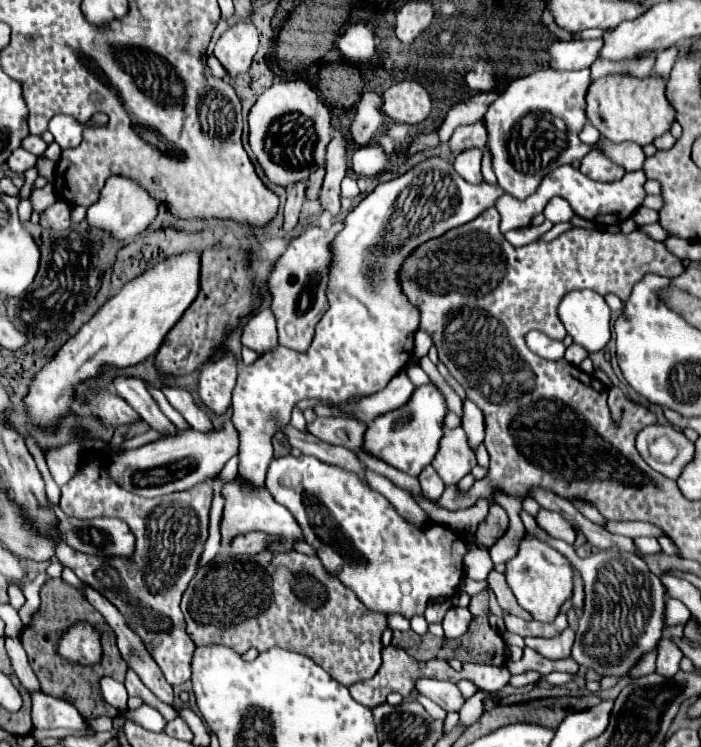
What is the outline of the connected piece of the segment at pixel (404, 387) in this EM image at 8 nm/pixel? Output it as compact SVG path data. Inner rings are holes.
M400 373L382 391L370 395L370 397L364 397L360 403L348 405L344 409L346 411L354 411L360 419L370 423L374 417L402 407L410 399L412 393L414 393L412 381L406 377L406 373Z

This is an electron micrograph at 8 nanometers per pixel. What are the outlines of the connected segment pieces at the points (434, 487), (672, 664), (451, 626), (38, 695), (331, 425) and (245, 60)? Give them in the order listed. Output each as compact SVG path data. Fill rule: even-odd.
M426 465L422 469L422 473L418 475L418 481L420 481L420 487L422 487L422 495L430 501L438 501L442 491L444 491L444 483L440 479L440 475L434 471L432 465Z
M670 639L660 641L660 645L658 645L656 673L662 675L662 677L666 677L666 679L672 679L680 671L680 659L682 657L684 657L682 651Z
M450 607L444 621L442 621L446 639L462 637L468 631L470 619L472 619L472 615L470 615L470 611L466 607Z
M32 691L32 723L36 729L68 729L80 731L86 721L80 717L78 709L64 699L56 699L42 691Z
M316 417L312 423L306 425L306 431L326 443L334 443L346 449L358 449L364 443L366 427L352 419Z
M252 19L240 21L230 27L216 43L214 55L228 69L230 75L238 75L250 69L252 57L258 49L258 33Z

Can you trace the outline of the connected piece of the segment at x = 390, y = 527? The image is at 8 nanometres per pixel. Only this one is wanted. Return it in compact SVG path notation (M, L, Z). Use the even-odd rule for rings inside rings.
M286 455L270 463L266 487L274 495L274 499L294 515L294 519L302 527L304 541L314 547L316 557L322 561L326 571L336 575L344 587L352 589L370 611L384 615L398 613L406 619L412 619L414 615L424 613L428 601L436 597L452 599L458 593L458 587L464 579L464 555L468 553L466 537L440 523L416 527L414 523L398 515L384 495L364 485L364 481L356 473L322 463L316 457ZM404 581L410 583L410 593L402 593L400 585Z

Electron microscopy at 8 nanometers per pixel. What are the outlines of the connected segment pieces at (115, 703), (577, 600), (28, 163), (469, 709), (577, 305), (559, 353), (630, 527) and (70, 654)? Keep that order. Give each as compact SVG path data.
M102 677L100 679L100 691L102 691L102 697L104 697L106 703L110 703L112 707L116 707L120 711L126 709L128 695L126 695L124 683L120 683L116 679L110 679L110 677Z
M574 568L574 593L571 601L575 605L576 616L581 616L583 611L584 587L582 577L578 570Z
M16 149L12 155L10 155L10 159L6 161L6 165L8 165L8 169L10 171L14 171L14 173L24 173L26 169L30 169L32 165L36 163L36 157L34 155L30 155L26 149Z
M476 693L474 697L470 697L464 707L460 709L460 725L462 725L462 731L466 731L470 725L474 725L482 713L484 713L484 705L486 705L486 699L494 699L498 701L498 695L490 695L490 693Z
M570 291L558 307L558 315L568 331L572 335L574 343L582 345L588 353L600 351L608 345L610 341L610 307L606 305L604 297L594 293L594 291Z
M530 331L530 333L526 335L526 343L528 343L528 347L530 347L536 355L540 355L540 357L544 357L544 359L550 359L550 361L562 359L562 357L564 357L564 351L566 351L566 347L564 347L562 341L550 339L550 337L544 335L542 331Z
M606 521L604 529L614 533L614 535L624 535L624 537L630 537L630 539L636 539L636 537L660 537L660 535L664 535L652 523L640 523L640 521L634 521L634 523Z
M78 623L58 641L58 653L72 663L92 665L102 655L100 635L90 625Z

